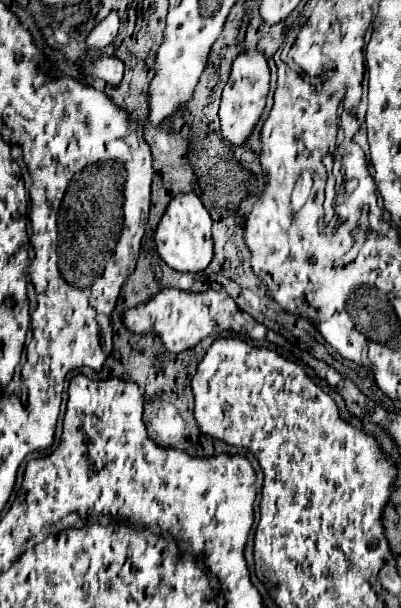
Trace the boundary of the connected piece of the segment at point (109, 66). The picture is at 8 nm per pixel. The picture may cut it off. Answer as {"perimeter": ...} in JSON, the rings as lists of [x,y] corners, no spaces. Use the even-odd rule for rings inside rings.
{"perimeter":[[[99,59],[93,67],[87,67],[87,71],[99,79],[103,79],[105,83],[117,87],[123,79],[123,63],[119,59]]]}

